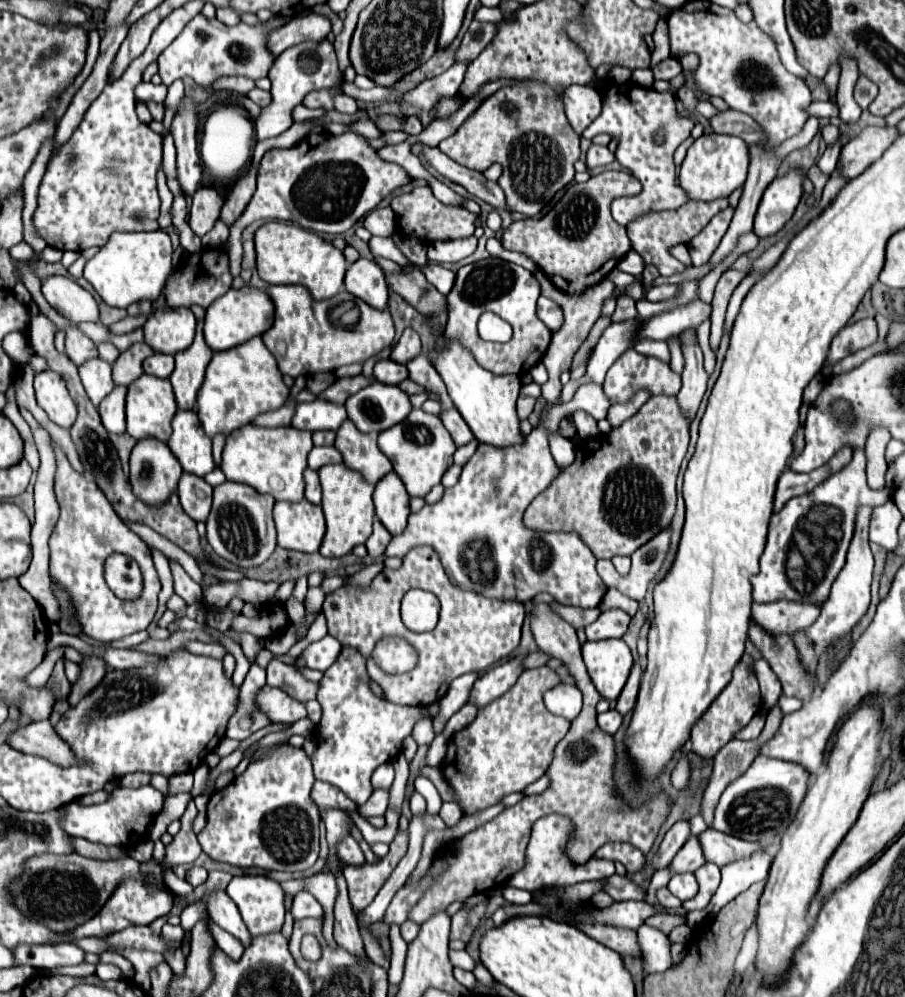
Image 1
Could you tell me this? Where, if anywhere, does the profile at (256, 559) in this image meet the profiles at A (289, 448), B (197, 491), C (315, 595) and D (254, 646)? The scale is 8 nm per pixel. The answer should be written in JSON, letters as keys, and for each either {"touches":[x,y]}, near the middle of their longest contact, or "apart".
{"A":{"touches":[243,484]},"B":{"touches":[211,504]},"C":"apart","D":"apart"}

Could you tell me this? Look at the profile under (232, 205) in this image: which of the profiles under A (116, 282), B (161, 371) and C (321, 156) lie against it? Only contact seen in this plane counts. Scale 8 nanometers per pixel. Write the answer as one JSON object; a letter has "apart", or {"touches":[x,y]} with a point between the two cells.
{"A":"apart","B":"apart","C":{"touches":[249,201]}}

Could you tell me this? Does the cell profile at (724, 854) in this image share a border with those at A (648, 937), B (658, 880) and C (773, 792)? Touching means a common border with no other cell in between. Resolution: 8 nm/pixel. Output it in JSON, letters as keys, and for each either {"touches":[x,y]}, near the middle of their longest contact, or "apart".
{"A":"apart","B":"apart","C":{"touches":[738,836]}}

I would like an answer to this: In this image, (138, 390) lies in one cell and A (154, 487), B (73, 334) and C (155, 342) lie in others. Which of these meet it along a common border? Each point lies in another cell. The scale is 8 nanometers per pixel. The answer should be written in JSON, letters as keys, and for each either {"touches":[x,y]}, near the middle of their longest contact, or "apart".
{"A":{"touches":[153,438]},"B":"apart","C":"apart"}

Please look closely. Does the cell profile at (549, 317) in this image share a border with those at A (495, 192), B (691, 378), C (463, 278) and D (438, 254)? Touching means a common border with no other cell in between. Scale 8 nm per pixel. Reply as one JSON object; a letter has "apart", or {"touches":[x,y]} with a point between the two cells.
{"A":"apart","B":"apart","C":{"touches":[539,318]},"D":"apart"}

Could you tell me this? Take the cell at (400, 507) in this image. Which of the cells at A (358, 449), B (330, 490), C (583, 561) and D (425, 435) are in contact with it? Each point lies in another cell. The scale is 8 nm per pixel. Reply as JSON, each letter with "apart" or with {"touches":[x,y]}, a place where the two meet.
{"A":{"touches":[383,477]},"B":{"touches":[373,502]},"C":{"touches":[405,527]},"D":{"touches":[402,482]}}

